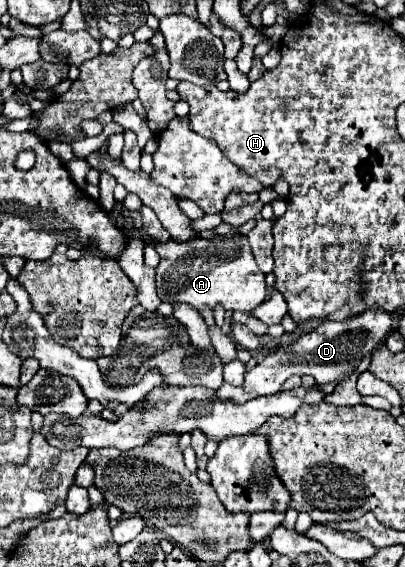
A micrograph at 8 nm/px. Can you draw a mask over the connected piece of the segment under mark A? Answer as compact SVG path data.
M230 230L228 234L216 236L212 240L194 238L188 242L170 240L168 244L154 244L146 234L142 240L152 244L160 254L160 264L156 268L156 288L162 302L186 302L196 310L222 304L226 310L252 312L266 300L264 272L254 260L248 238L236 230Z

